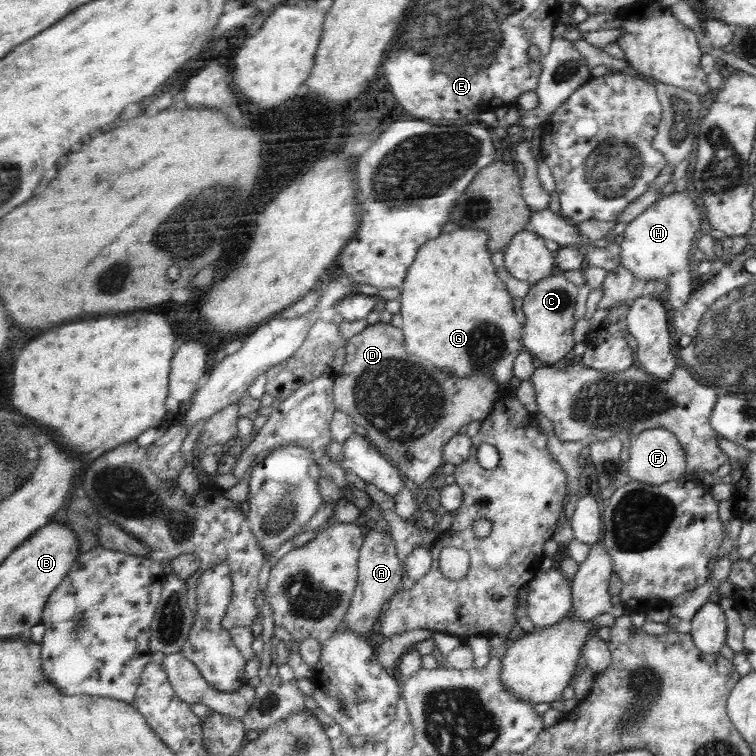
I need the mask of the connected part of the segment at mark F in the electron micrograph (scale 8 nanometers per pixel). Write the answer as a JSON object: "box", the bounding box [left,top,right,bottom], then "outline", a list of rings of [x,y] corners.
{"box":[627,428,687,485],"outline":[[[651,428],[632,437],[627,461],[631,480],[659,485],[683,478],[687,474],[686,456],[676,436],[665,428]]]}

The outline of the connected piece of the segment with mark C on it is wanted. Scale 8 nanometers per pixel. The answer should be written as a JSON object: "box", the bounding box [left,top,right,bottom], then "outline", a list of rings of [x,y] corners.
{"box":[524,271,581,365],"outline":[[[558,271],[550,278],[540,280],[538,284],[531,285],[528,296],[524,299],[524,311],[527,324],[524,331],[524,344],[527,350],[532,351],[541,365],[558,365],[562,362],[577,343],[575,339],[576,304],[581,287],[572,282],[562,271]]]}

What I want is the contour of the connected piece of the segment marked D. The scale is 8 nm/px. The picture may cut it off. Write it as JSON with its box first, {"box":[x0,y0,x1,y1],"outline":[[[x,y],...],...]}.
{"box":[334,323,500,485],"outline":[[[391,323],[368,325],[362,333],[347,341],[347,349],[346,366],[338,375],[334,388],[336,409],[348,412],[358,425],[367,429],[366,435],[379,451],[418,485],[428,482],[438,466],[445,464],[445,448],[460,434],[462,426],[468,426],[474,420],[486,420],[496,408],[500,384],[494,378],[468,376],[458,382],[456,376],[442,372],[417,354],[410,354],[405,331]]]}

